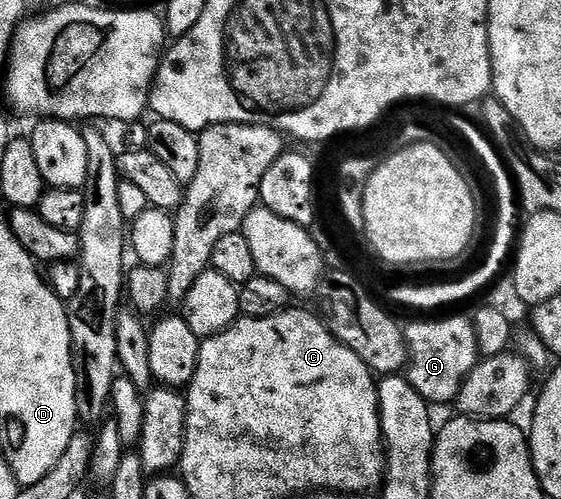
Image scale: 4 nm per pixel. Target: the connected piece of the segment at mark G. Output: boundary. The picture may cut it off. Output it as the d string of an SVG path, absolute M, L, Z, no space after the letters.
M449 315L446 319L421 319L418 323L405 323L405 346L407 348L407 378L410 385L430 404L452 404L461 391L461 382L467 378L479 362L477 338L473 320L466 315Z

